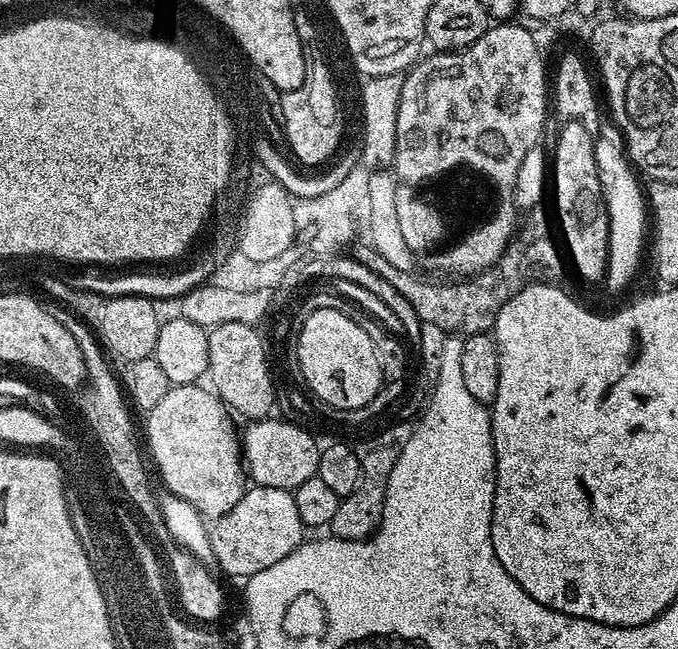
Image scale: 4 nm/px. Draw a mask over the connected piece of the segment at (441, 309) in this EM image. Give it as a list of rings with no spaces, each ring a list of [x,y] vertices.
[[[535,207],[527,211],[525,215],[526,222],[521,223],[520,229],[515,233],[512,240],[509,241],[508,247],[505,249],[505,256],[501,257],[499,262],[490,268],[483,270],[481,273],[474,274],[463,280],[455,281],[456,284],[450,286],[446,284],[434,284],[426,280],[418,278],[414,270],[403,270],[391,264],[388,259],[384,258],[380,251],[371,243],[358,244],[352,249],[352,255],[355,260],[362,263],[362,266],[369,267],[374,274],[381,275],[382,278],[389,282],[394,290],[398,291],[400,297],[406,298],[406,302],[414,307],[414,312],[418,314],[421,323],[430,323],[440,329],[443,333],[452,334],[460,333],[466,336],[481,335],[491,331],[495,327],[498,310],[511,298],[518,289],[524,287],[525,284],[536,282],[542,279],[556,280],[562,272],[562,262],[557,246],[552,240],[550,226],[547,223],[548,218],[543,211],[543,207]]]

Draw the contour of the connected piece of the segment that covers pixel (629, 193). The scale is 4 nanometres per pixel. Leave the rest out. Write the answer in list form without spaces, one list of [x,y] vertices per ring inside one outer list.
[[[601,119],[593,140],[597,176],[604,197],[604,209],[609,216],[609,250],[604,285],[616,294],[629,286],[638,270],[644,234],[648,232],[648,202],[644,188],[640,186],[637,169],[628,156],[624,133],[615,121]]]

